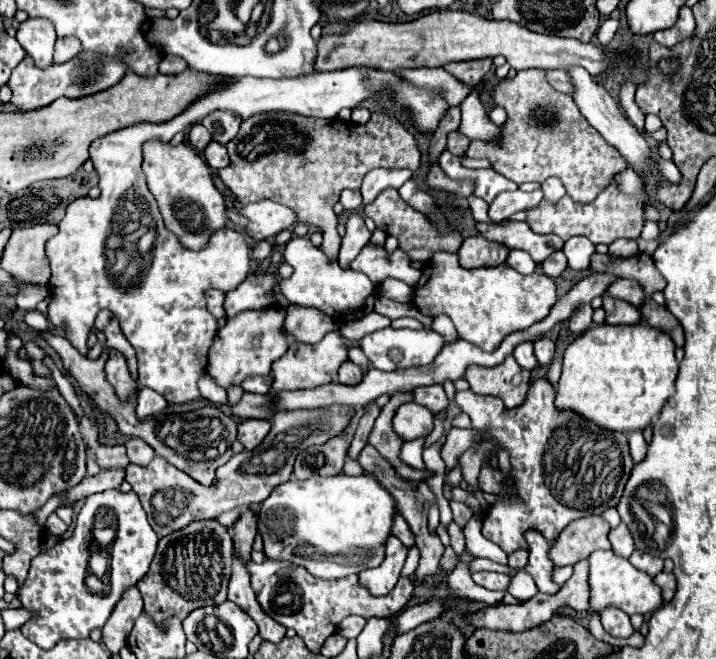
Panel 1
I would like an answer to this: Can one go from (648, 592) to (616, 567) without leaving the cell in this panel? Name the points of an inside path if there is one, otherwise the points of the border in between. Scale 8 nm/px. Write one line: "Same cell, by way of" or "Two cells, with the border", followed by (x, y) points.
Same cell, by way of (627, 582)

